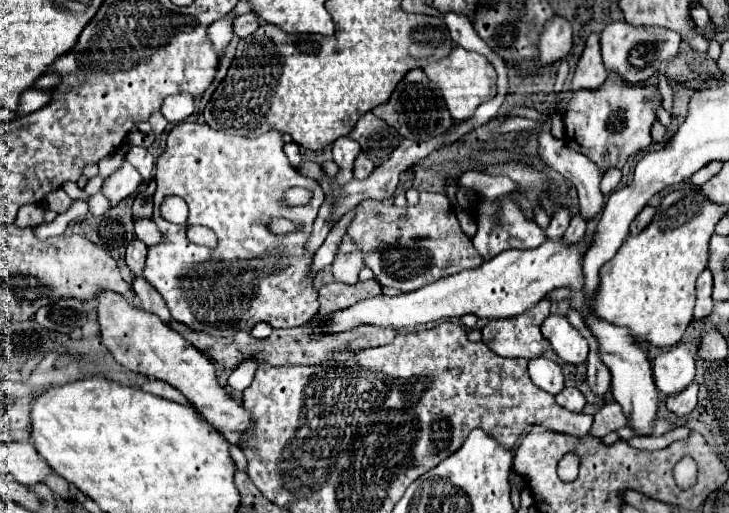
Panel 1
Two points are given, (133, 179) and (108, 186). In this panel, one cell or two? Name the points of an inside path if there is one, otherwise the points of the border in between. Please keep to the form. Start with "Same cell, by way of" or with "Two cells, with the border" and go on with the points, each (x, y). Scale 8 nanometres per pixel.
Same cell, by way of (121, 179)

